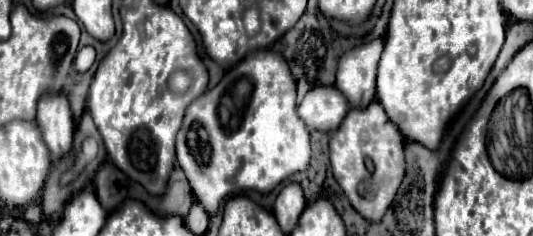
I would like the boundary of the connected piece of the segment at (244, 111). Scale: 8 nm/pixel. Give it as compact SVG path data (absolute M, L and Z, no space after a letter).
M268 49L252 51L232 67L214 89L200 95L186 109L182 129L176 137L176 159L186 173L194 199L208 215L216 215L222 201L238 191L252 189L268 195L294 173L306 171L310 163L310 133L296 113L296 83L286 59Z

